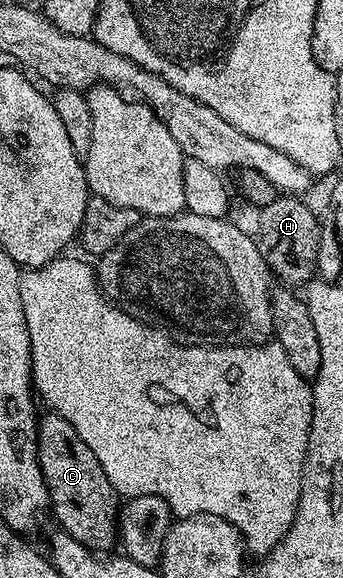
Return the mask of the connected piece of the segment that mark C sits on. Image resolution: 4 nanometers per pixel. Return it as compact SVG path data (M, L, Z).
M54 411L38 420L38 457L46 479L48 500L62 532L88 549L105 551L117 537L121 499L101 468L97 455L76 435L76 429Z

